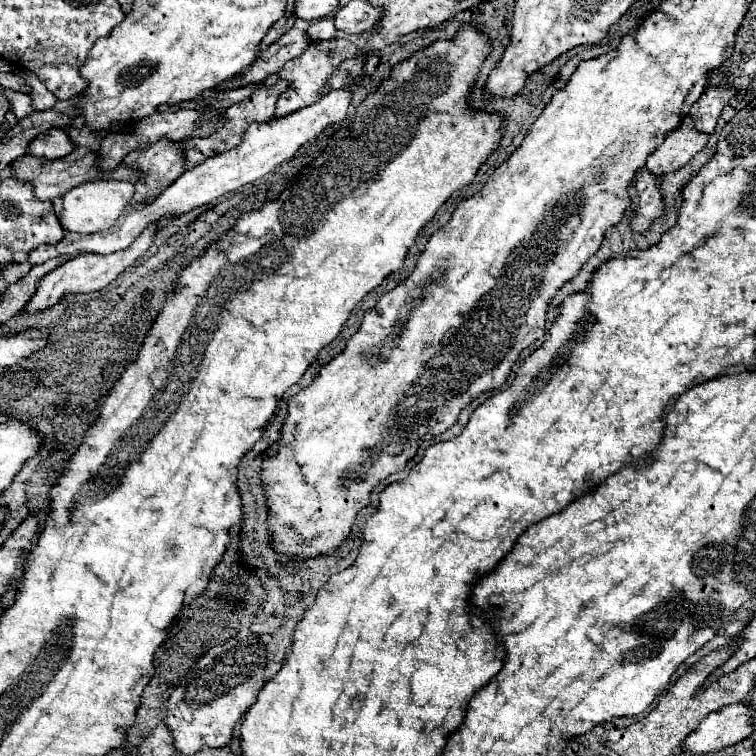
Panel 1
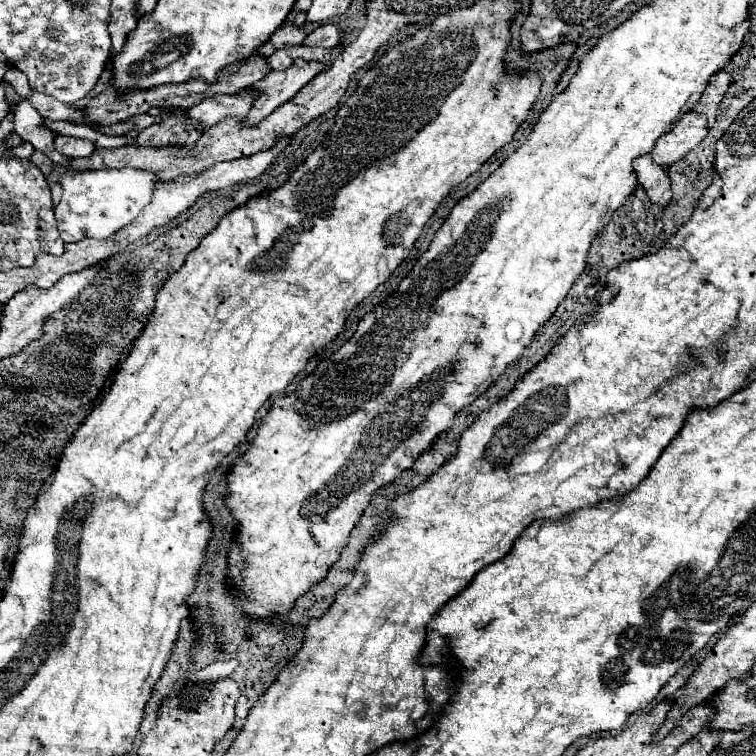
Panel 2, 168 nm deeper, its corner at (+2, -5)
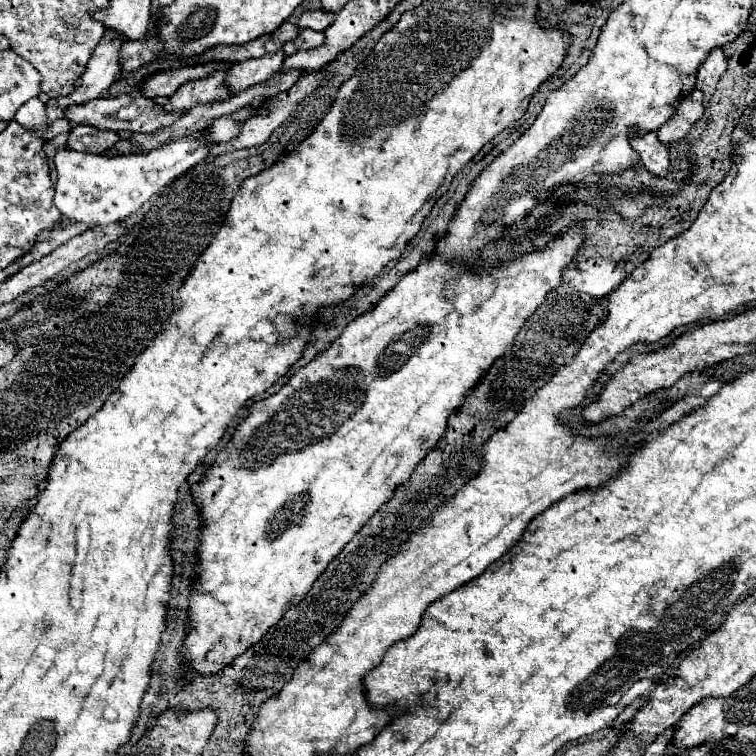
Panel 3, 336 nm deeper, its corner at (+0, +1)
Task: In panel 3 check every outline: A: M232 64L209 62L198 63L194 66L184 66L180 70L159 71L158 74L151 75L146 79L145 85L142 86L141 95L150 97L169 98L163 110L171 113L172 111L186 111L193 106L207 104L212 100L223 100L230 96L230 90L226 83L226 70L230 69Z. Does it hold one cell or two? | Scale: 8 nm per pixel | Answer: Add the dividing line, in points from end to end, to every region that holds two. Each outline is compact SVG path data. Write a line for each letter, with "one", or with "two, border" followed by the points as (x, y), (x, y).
A: two, border (225, 70), (220, 67), (204, 76), (191, 79), (167, 97)

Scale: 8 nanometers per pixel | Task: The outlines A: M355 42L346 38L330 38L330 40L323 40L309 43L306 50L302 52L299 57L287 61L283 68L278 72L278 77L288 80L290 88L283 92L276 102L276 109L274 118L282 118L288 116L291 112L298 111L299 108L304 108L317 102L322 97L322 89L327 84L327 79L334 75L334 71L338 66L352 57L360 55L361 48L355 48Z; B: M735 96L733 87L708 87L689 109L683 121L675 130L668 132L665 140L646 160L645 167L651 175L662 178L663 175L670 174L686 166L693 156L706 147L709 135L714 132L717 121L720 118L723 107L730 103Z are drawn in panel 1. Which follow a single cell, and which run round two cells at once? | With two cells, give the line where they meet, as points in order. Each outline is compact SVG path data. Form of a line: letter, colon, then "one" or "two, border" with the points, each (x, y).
A: one
B: two, border (688, 115), (701, 131), (709, 134)

